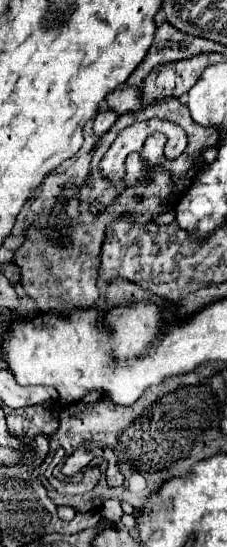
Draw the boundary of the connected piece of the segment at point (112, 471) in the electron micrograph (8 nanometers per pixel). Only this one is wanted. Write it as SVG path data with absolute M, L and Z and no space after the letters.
M103 448L103 450L99 450L99 456L107 458L107 462L109 462L109 466L107 466L107 482L109 482L109 484L123 484L125 478L123 478L123 474L121 474L119 466L117 466L115 454L113 454L111 450Z

